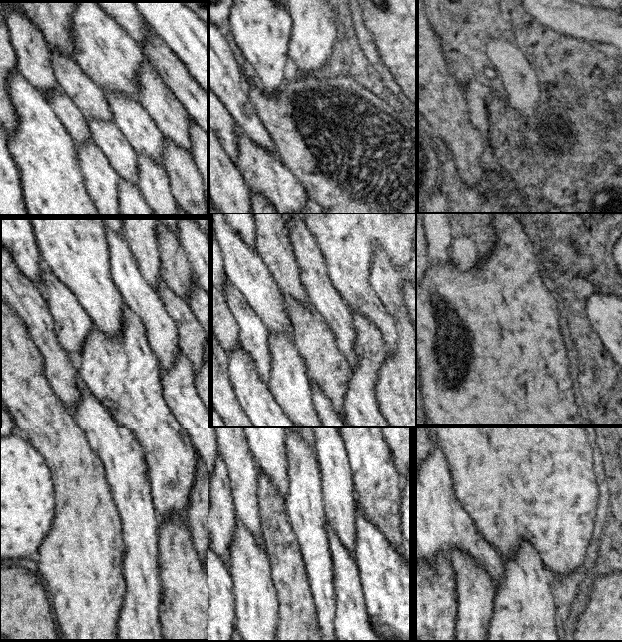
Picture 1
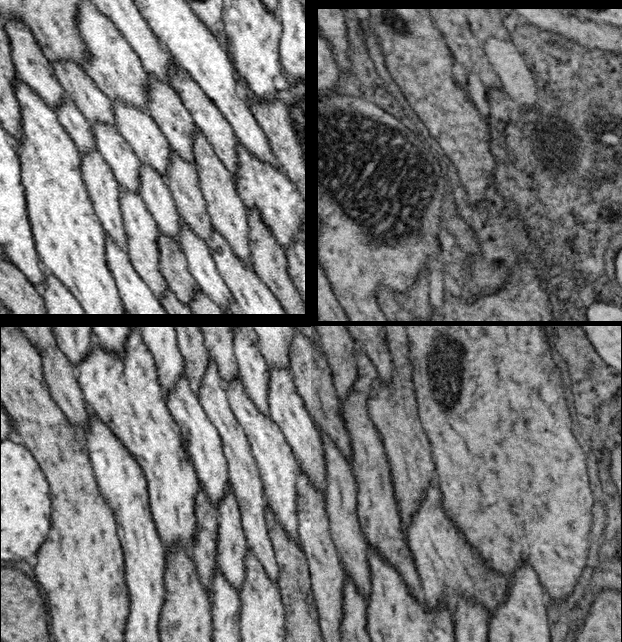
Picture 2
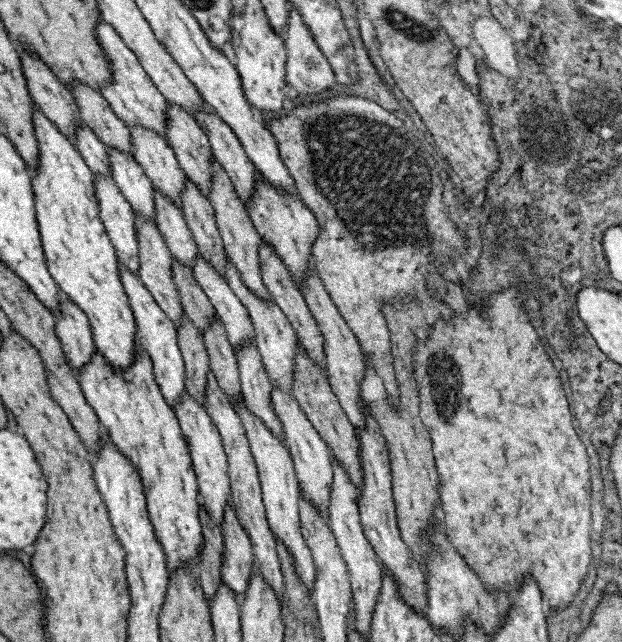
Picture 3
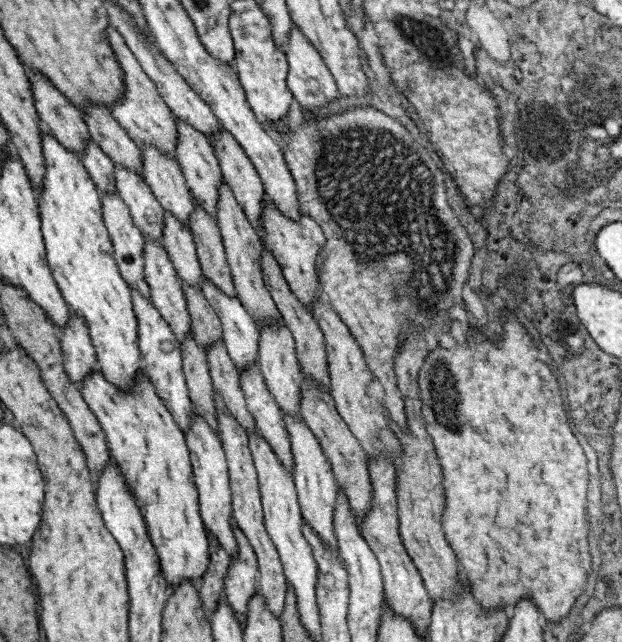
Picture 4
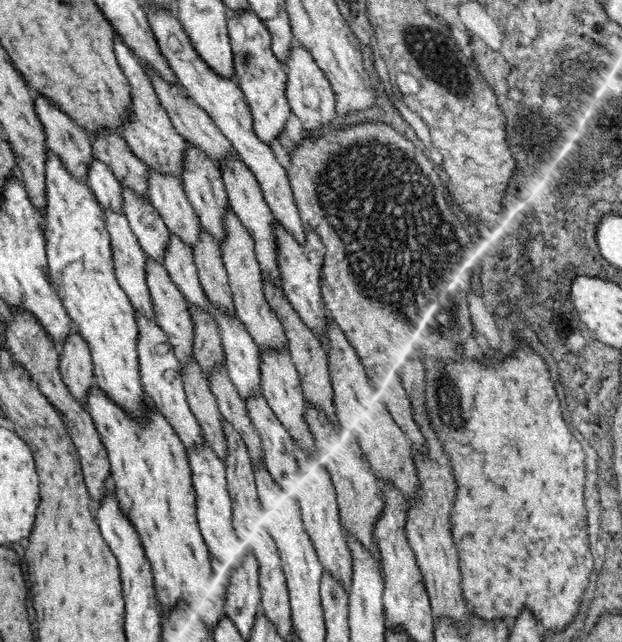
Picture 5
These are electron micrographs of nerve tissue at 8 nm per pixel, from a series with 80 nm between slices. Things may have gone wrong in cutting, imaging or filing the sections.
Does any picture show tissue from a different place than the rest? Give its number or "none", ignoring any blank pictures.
none

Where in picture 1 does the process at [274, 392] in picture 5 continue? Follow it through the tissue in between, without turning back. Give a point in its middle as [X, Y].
[244, 268]

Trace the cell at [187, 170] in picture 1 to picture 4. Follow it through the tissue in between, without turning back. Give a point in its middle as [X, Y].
[207, 238]

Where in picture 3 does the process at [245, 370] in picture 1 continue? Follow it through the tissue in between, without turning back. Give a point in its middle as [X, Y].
[279, 492]

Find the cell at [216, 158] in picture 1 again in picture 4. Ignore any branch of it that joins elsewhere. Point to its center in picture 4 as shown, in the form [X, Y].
[242, 247]

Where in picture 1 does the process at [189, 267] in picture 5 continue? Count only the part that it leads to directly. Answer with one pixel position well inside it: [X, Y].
[153, 183]

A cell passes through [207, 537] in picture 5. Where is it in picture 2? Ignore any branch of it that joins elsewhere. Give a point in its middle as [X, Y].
[203, 445]

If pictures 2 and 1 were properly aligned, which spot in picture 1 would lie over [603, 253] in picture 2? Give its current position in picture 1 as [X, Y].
[598, 239]

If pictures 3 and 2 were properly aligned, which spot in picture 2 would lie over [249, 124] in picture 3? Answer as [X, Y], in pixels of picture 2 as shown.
[243, 117]

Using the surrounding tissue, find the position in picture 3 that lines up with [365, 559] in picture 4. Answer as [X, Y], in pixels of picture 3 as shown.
[365, 559]

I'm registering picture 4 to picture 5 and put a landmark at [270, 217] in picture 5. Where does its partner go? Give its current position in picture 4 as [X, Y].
[272, 214]

